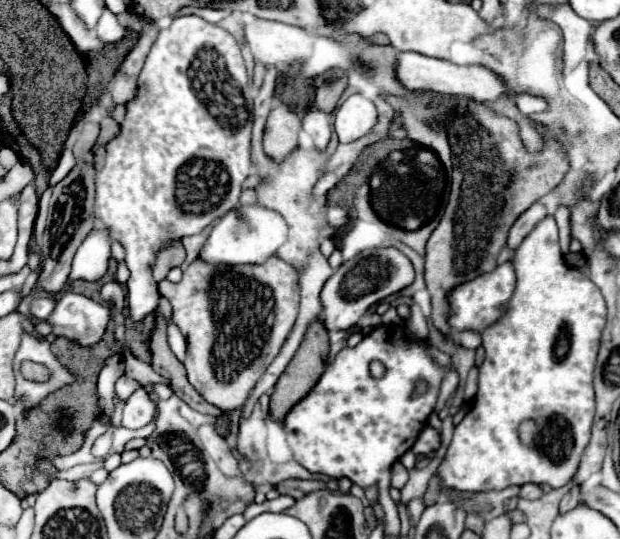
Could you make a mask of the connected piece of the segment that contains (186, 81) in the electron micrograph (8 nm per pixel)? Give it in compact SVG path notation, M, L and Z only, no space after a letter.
M175 16L173 24L161 30L151 46L137 78L137 94L127 102L121 132L107 144L105 166L95 180L95 214L101 218L105 228L109 228L109 236L113 236L113 240L117 240L127 252L125 264L131 272L127 280L127 306L135 322L143 320L145 314L153 312L159 304L161 296L151 268L161 248L183 236L199 234L239 204L241 184L253 168L249 158L253 124L251 110L249 78L235 38L201 16Z

